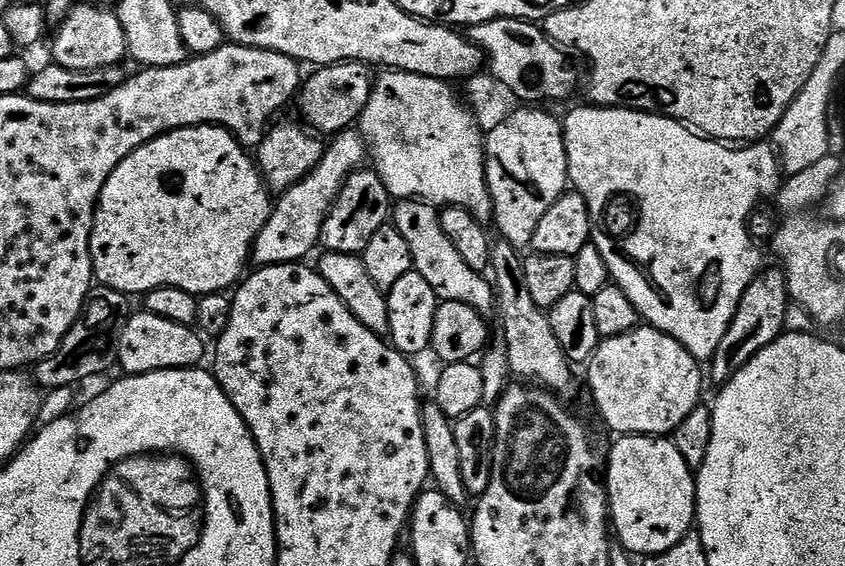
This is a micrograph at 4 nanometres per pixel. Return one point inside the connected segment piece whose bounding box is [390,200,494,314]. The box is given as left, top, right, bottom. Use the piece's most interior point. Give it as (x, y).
(433, 256)

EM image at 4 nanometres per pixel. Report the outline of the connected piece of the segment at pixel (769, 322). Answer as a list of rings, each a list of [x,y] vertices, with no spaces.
[[[765,267],[760,275],[754,278],[754,282],[750,282],[750,286],[746,286],[746,294],[742,294],[742,302],[738,302],[738,310],[734,314],[722,342],[718,342],[718,350],[712,355],[710,361],[711,383],[713,380],[716,386],[722,386],[731,376],[738,374],[738,370],[742,370],[742,366],[746,366],[746,362],[750,362],[750,358],[754,358],[754,354],[758,354],[758,350],[770,346],[770,342],[778,339],[785,331],[784,319],[789,307],[787,275],[781,269],[779,272],[776,268]]]

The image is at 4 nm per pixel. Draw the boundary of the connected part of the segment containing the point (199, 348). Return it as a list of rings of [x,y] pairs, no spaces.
[[[143,310],[137,312],[137,316],[136,313],[129,315],[116,351],[116,359],[125,367],[127,375],[141,376],[171,368],[194,368],[201,363],[206,340],[195,327],[170,322]]]

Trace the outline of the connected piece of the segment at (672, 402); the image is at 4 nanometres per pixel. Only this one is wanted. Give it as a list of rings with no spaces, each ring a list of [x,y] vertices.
[[[641,326],[609,340],[601,339],[586,365],[592,400],[601,418],[616,434],[661,438],[675,432],[690,410],[701,407],[700,391],[704,388],[704,380],[706,384],[706,376],[700,373],[700,368],[701,361],[695,360],[677,340],[651,326]]]

